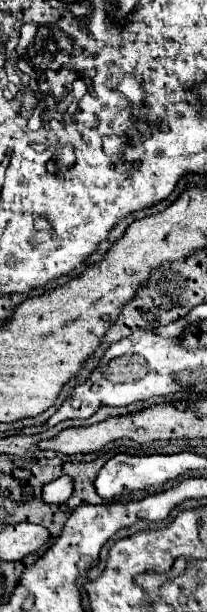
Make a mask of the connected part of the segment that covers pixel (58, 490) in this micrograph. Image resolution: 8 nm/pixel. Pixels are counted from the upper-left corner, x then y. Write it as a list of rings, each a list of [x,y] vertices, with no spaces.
[[[60,476],[58,480],[52,480],[44,486],[44,502],[54,502],[62,504],[70,498],[72,494],[72,478],[70,476]]]

